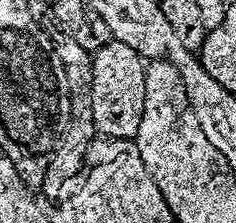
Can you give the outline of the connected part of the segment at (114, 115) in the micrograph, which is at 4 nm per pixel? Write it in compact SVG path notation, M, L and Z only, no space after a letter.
M112 40L105 42L104 46L89 58L89 118L93 126L95 122L96 128L103 133L100 135L111 140L125 140L130 135L132 117L136 111L137 50Z

